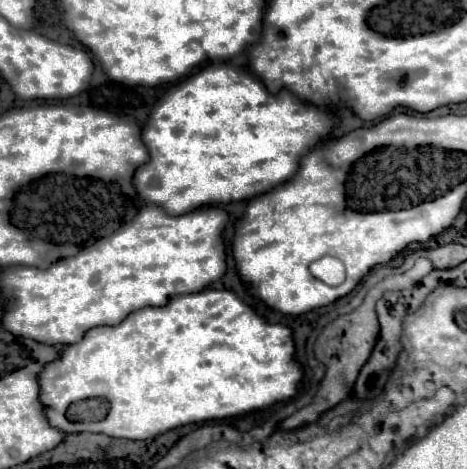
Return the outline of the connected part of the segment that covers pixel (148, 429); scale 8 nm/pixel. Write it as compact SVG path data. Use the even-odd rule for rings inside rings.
M205 289L199 293L189 295L171 295L167 305L163 307L145 307L129 317L125 317L117 327L95 327L83 341L75 345L67 345L63 351L63 357L59 361L53 361L51 365L45 365L43 373L39 375L41 385L41 401L45 405L45 417L53 427L59 427L65 433L105 433L109 437L123 437L123 439L151 439L155 435L161 435L169 429L211 421L211 419L229 419L229 417L241 417L253 411L261 411L271 407L273 403L288 401L295 397L297 387L303 379L303 371L299 363L295 361L295 343L293 343L293 331L291 327L283 323L269 323L265 317L261 317L251 305L247 305L243 299L239 299L229 289Z

